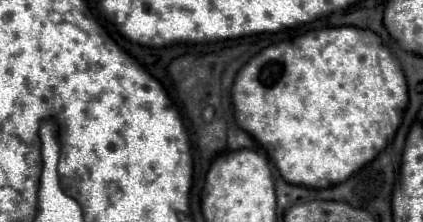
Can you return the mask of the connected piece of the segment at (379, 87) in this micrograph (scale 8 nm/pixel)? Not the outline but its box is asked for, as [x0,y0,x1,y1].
[233,27,407,189]

